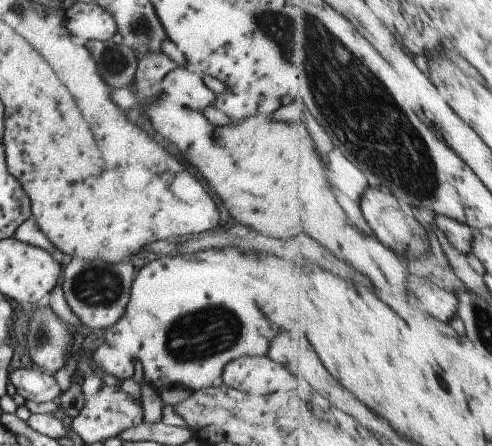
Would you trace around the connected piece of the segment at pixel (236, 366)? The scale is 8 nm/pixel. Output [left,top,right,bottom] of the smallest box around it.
[221,357,277,393]

